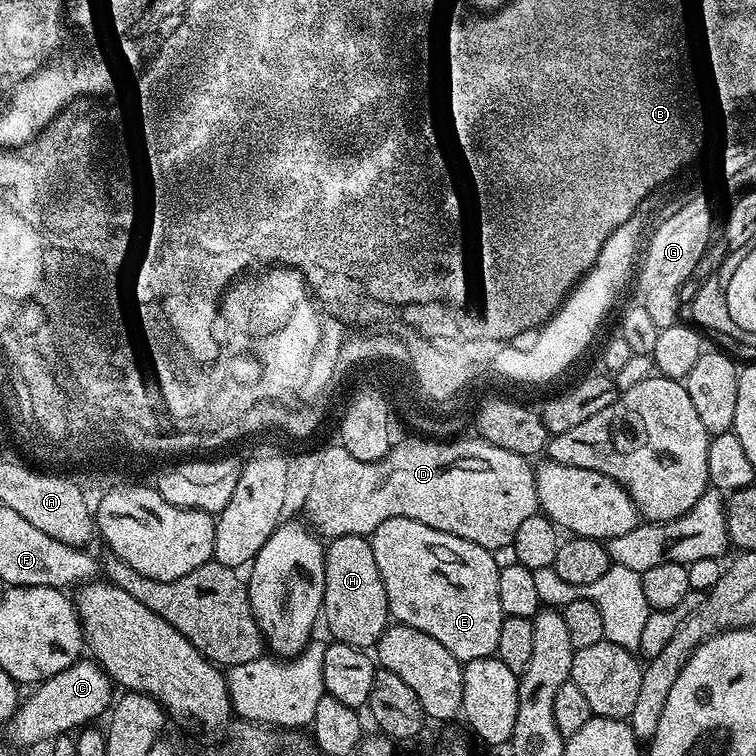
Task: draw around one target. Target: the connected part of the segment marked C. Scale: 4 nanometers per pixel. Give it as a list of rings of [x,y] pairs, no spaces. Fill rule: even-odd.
[[[81,658],[76,663],[66,666],[62,674],[54,674],[54,678],[43,680],[29,692],[32,693],[29,694],[28,701],[25,704],[23,701],[17,707],[16,715],[6,728],[12,735],[11,743],[21,749],[28,748],[31,744],[40,744],[43,740],[51,742],[57,736],[72,734],[91,725],[100,715],[103,717],[109,711],[114,700],[112,681],[99,664],[88,658]]]

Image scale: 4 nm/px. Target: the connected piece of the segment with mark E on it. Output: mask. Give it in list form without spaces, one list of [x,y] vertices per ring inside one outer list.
[[[390,518],[382,522],[373,530],[370,539],[374,559],[378,561],[378,574],[382,574],[382,586],[386,586],[388,610],[395,623],[414,626],[414,630],[438,638],[438,642],[462,662],[496,655],[498,634],[502,631],[505,615],[502,602],[498,602],[501,565],[496,564],[492,557],[495,555],[489,549],[410,518]]]

